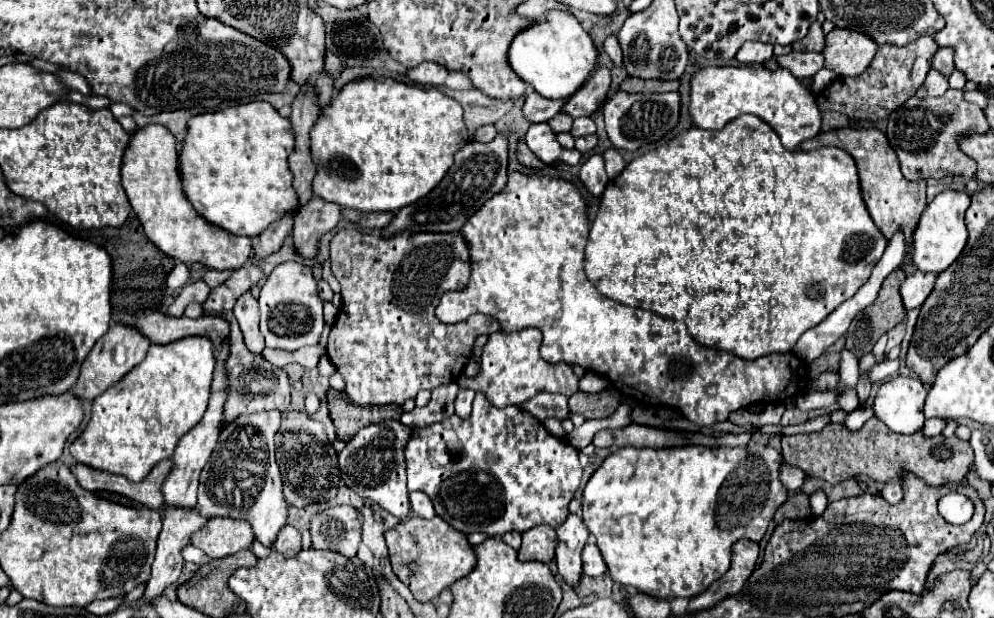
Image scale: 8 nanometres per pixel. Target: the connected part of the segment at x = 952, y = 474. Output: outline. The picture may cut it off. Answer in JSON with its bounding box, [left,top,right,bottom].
[781,419,973,487]

